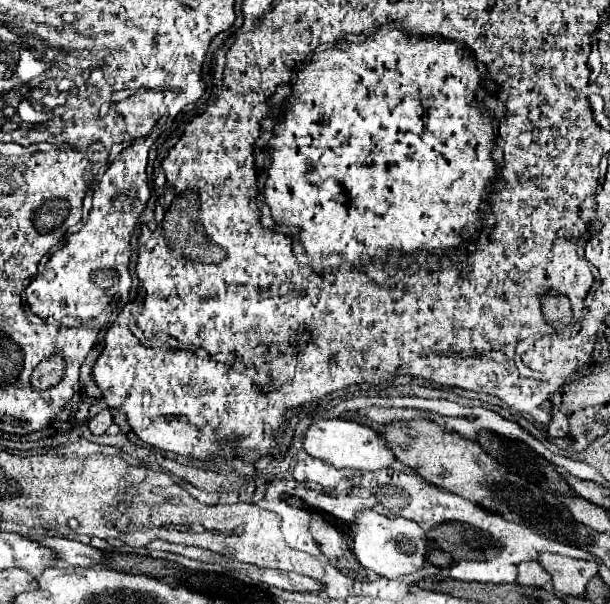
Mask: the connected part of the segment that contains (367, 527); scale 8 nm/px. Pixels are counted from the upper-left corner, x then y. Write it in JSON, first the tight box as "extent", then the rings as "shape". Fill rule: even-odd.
{"extent":[351,509,427,579],"shape":[[[373,509],[357,511],[355,521],[351,525],[351,537],[353,537],[351,551],[355,553],[357,561],[365,569],[371,569],[387,579],[397,579],[401,575],[419,571],[427,557],[425,531],[417,527],[417,523],[403,517],[385,517],[375,513]]]}

